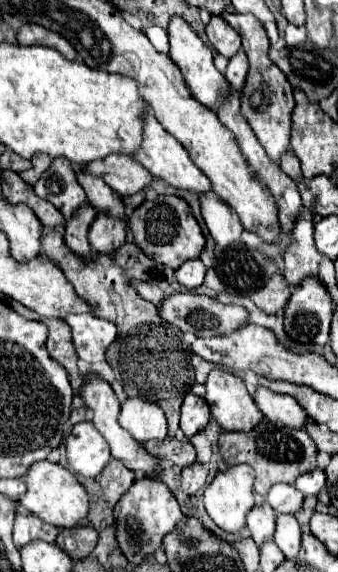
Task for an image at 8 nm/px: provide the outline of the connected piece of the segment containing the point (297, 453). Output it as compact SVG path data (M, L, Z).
M261 421L247 433L221 433L219 453L227 467L247 463L255 471L255 493L267 495L275 483L293 483L299 475L317 467L317 447L303 429L275 427L269 421Z

